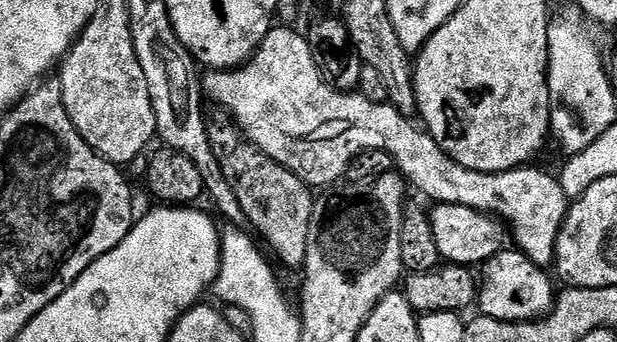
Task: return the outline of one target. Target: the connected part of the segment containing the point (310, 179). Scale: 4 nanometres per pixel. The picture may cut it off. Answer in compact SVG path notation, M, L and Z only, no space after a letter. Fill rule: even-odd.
M293 27L281 28L285 29L270 29L263 43L259 43L259 47L245 64L235 69L215 69L206 72L203 77L204 96L208 100L210 97L217 107L229 113L245 137L252 145L259 147L263 155L287 167L287 171L303 179L305 185L333 187L333 184L336 186L348 174L349 164L360 153L368 149L382 149L391 154L394 166L406 182L411 183L412 188L414 185L423 196L430 197L430 202L442 205L455 203L481 209L504 222L512 240L513 237L517 240L514 241L516 248L526 253L536 265L549 267L554 264L557 236L561 234L571 204L570 197L564 193L560 180L554 174L552 177L541 169L533 169L534 167L522 167L502 173L484 173L471 171L455 163L455 159L451 159L451 155L447 155L443 147L439 147L439 143L435 143L433 136L424 128L416 129L412 125L414 122L403 116L393 105L371 103L371 99L362 97L357 91L332 89L321 69L315 67L308 36L304 32L296 33Z

